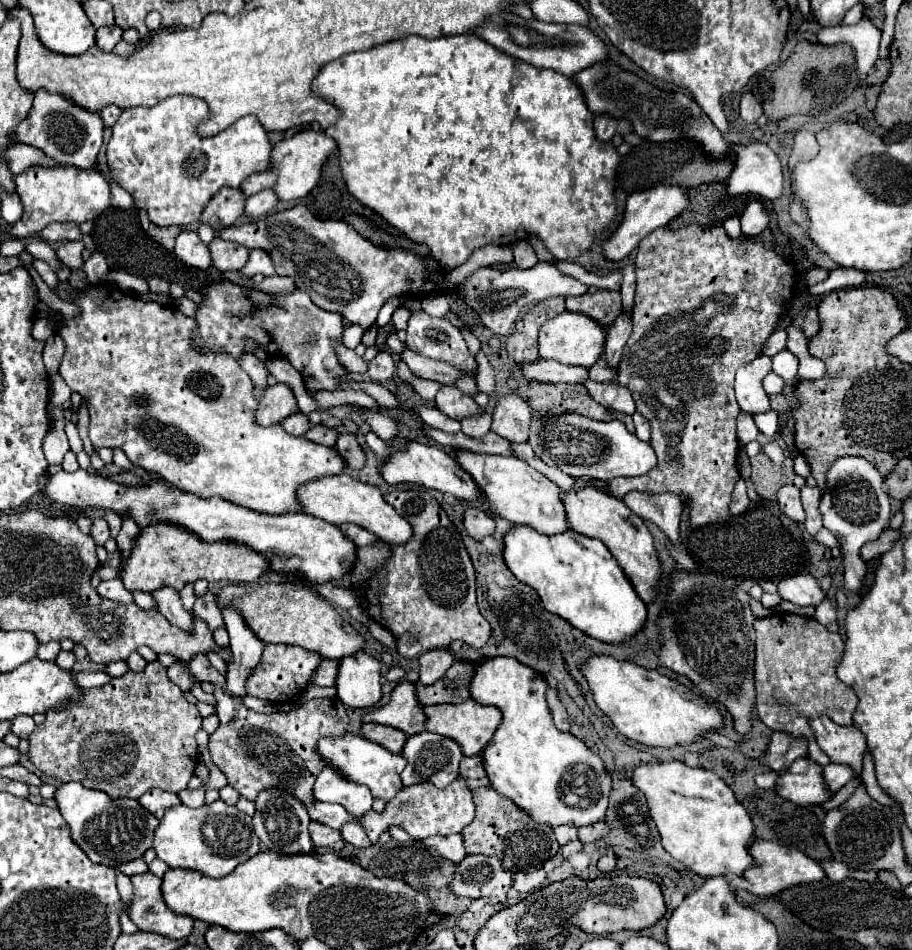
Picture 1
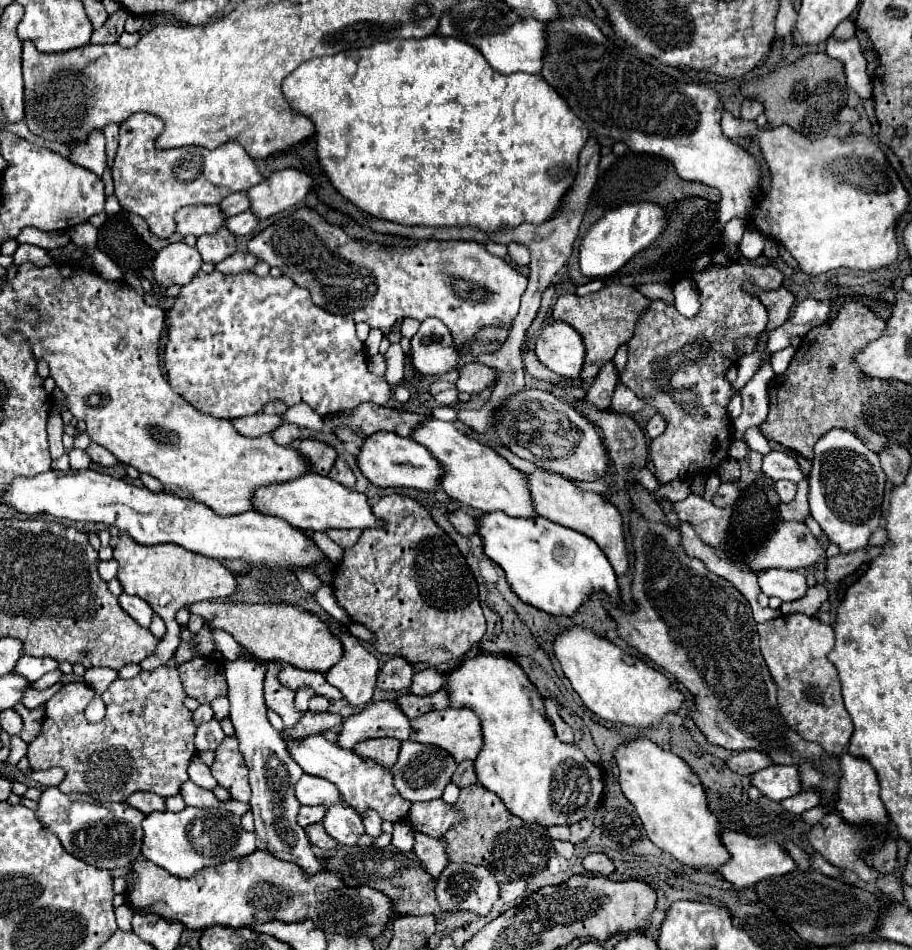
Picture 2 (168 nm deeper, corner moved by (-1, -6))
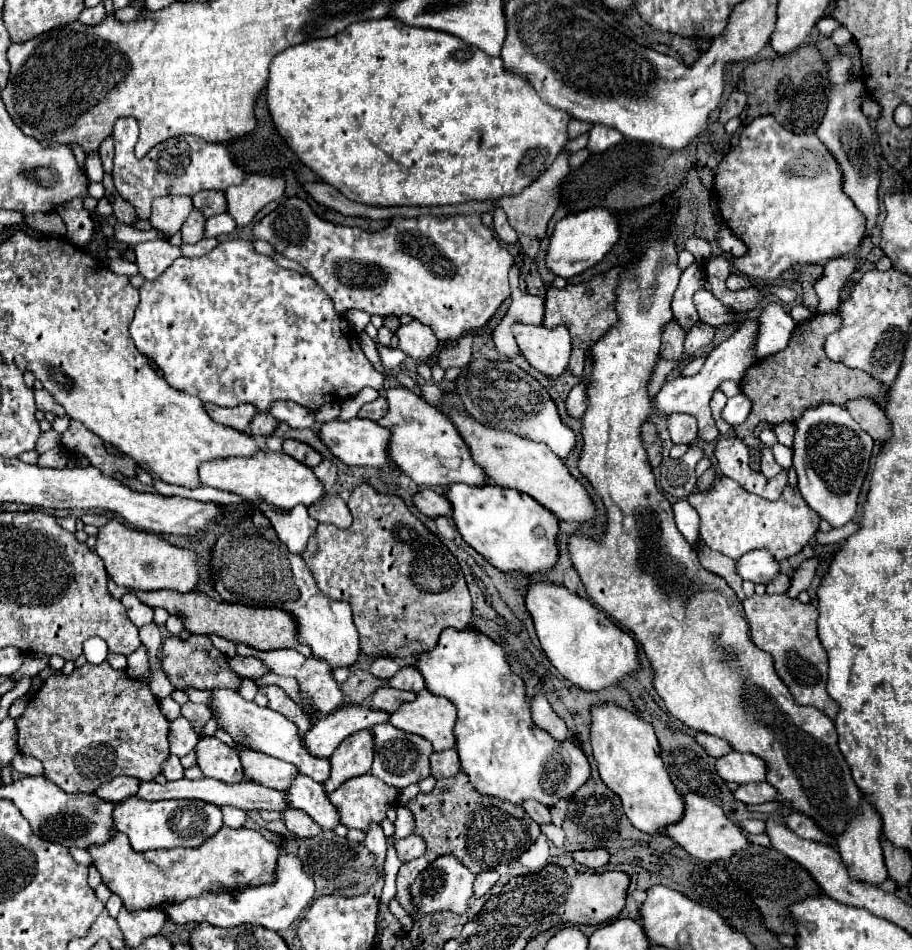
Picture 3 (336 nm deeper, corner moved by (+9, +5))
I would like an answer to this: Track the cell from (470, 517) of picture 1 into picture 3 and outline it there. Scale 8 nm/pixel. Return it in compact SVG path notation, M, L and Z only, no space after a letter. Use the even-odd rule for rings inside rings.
M421 488L421 490L415 494L413 502L415 502L415 506L419 508L419 512L423 512L423 514L429 516L429 518L451 516L451 512L453 512L453 508L451 508L451 504L447 502L447 498L435 494L435 492L429 490L429 488Z

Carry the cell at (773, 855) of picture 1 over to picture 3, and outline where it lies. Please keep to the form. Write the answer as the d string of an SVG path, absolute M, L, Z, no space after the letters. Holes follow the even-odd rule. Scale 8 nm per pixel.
M685 794L685 814L683 814L683 820L677 822L677 826L669 826L667 834L679 844L683 846L693 858L701 860L701 862L719 862L719 860L731 860L733 854L745 850L751 846L747 834L743 832L743 828L735 822L731 822L723 810L699 796L699 794Z

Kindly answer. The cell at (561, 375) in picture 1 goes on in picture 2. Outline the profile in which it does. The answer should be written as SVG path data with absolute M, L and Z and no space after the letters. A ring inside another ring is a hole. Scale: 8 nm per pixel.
M471 363L471 365L465 365L461 369L461 377L457 381L457 389L459 391L467 391L467 393L479 393L491 381L497 381L497 371L495 369L491 369L487 365Z

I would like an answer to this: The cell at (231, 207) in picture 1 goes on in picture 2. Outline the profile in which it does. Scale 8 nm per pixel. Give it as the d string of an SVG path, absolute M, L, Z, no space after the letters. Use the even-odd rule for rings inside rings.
M191 205L179 209L175 213L175 223L177 223L177 233L187 237L187 235L205 235L205 233L215 233L223 225L225 217L219 211L217 205Z

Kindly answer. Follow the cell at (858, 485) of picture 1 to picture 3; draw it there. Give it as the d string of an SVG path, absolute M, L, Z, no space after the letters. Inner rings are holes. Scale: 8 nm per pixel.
M821 404L807 410L801 422L795 422L793 468L799 478L803 500L833 528L841 528L857 514L859 494L867 476L873 440L865 434L851 414L833 404Z

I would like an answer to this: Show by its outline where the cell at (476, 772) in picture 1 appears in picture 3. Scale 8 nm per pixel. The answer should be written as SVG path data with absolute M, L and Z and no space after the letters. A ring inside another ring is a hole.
M443 750L443 752L435 752L431 756L431 770L433 770L433 776L439 780L439 778L447 778L447 776L453 776L461 770L461 764L459 764L459 756L457 756L457 750Z

